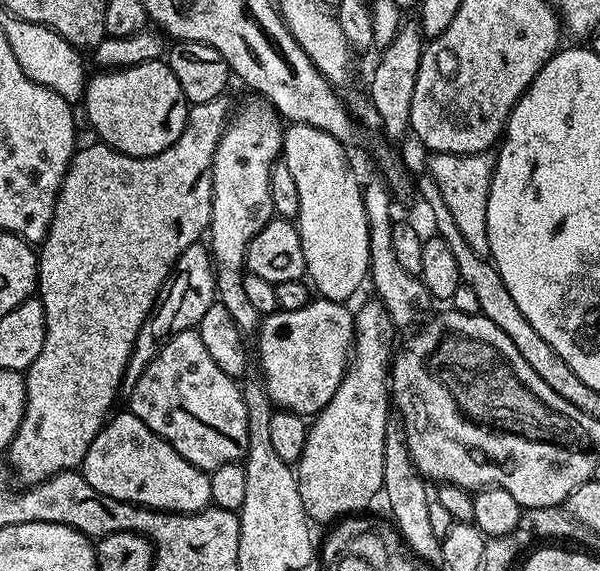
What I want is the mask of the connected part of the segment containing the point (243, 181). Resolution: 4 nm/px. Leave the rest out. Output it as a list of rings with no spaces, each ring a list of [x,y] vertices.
[[[250,96],[242,107],[231,113],[226,131],[216,144],[212,164],[212,212],[208,245],[218,280],[218,298],[228,308],[243,335],[257,335],[260,315],[248,296],[244,296],[244,270],[248,244],[275,217],[270,191],[270,173],[282,152],[284,122],[277,110],[261,96]]]

